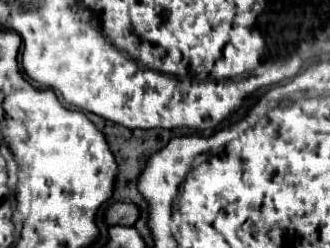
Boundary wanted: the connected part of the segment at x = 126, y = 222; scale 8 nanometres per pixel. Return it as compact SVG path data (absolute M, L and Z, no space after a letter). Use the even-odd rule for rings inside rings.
M117 202L117 204L113 204L113 206L107 210L105 222L107 222L109 226L115 226L115 224L121 224L121 226L133 226L133 224L139 220L139 214L141 214L139 206Z

